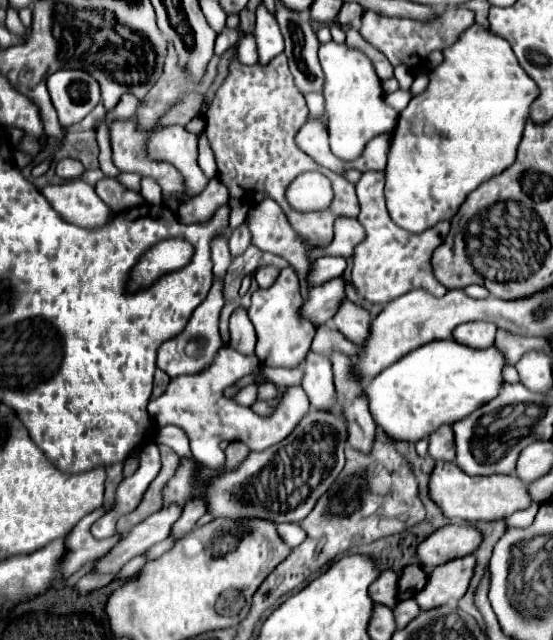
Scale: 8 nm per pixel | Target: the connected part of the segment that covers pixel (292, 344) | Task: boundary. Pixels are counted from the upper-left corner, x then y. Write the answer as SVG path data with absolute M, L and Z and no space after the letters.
M292 267L282 269L272 287L256 289L252 293L252 305L248 309L248 317L256 329L256 337L258 337L256 357L262 365L294 369L304 361L306 353L310 351L312 339L314 339L314 325L308 321L302 321L298 317L300 305L302 305L300 283L298 283L298 275Z

